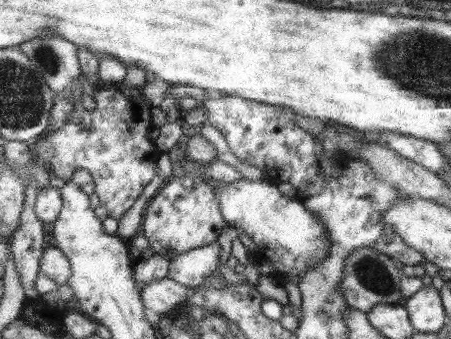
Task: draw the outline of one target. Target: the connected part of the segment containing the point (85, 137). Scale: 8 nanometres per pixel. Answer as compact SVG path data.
M102 82L92 91L97 108L92 112L76 111L67 126L56 128L47 138L40 140L39 163L51 164L52 173L65 181L73 181L80 168L89 170L95 177L101 204L109 207L111 218L119 220L158 172L155 160L145 160L151 154L157 156L158 149L147 137L151 131L149 128L154 128L151 126L151 108L145 102L143 92L125 85L125 82Z

